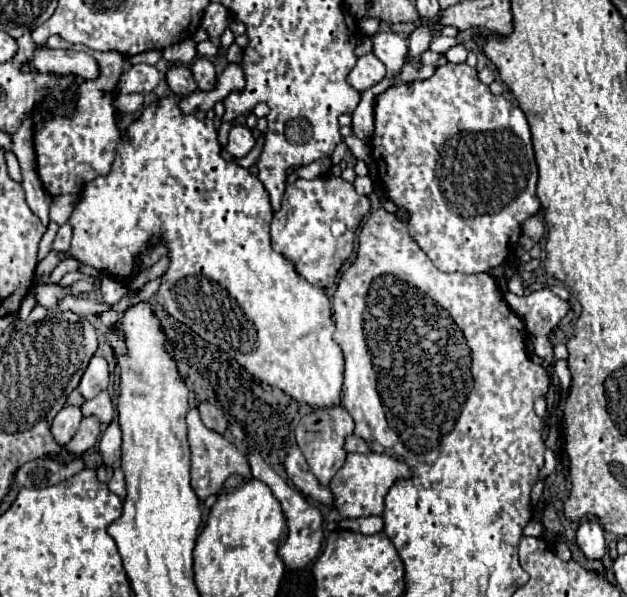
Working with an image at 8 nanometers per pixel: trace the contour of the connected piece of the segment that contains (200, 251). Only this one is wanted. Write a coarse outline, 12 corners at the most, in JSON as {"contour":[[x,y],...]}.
{"contour":[[160,99],[86,183],[70,255],[300,405],[342,401],[324,289],[258,177]]}

